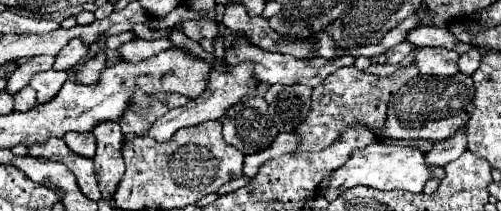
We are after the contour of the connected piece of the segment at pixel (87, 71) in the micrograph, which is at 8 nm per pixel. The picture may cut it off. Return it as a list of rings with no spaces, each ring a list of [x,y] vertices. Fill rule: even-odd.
[[[100,48],[100,50],[96,52],[96,56],[88,58],[88,60],[82,62],[80,66],[76,66],[76,72],[78,72],[78,74],[76,74],[76,80],[82,82],[82,84],[94,84],[94,82],[98,82],[100,70],[104,68],[104,64],[106,64],[106,50]]]

